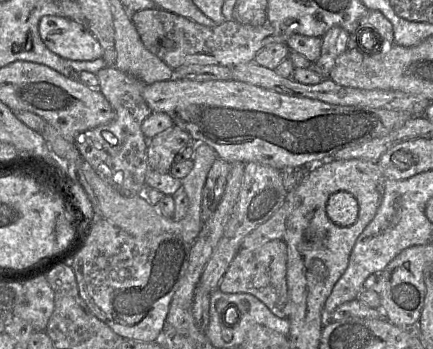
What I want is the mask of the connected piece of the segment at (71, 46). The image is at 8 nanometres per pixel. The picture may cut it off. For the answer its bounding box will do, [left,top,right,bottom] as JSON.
[39,16,103,61]

